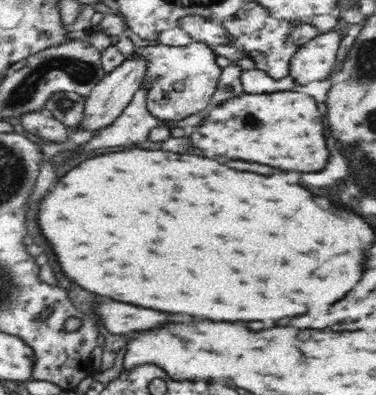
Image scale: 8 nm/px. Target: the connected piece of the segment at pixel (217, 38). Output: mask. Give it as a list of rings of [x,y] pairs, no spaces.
[[[184,15],[178,22],[182,30],[186,30],[194,41],[206,43],[212,47],[218,44],[228,44],[227,32],[219,24],[210,22],[200,15]]]

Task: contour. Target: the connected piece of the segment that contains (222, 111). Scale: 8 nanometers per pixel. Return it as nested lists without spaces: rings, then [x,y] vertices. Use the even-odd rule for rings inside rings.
[[[295,91],[264,94],[244,94],[214,108],[204,124],[194,130],[192,144],[204,150],[204,156],[228,156],[236,160],[250,160],[282,170],[320,172],[330,162],[330,148],[326,144],[326,118],[316,106],[316,100]]]

